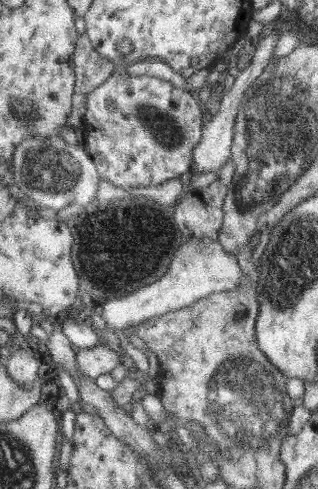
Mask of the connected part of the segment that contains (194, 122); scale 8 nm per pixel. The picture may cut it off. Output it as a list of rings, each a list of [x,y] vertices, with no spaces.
[[[118,68],[105,83],[86,96],[86,113],[83,116],[84,130],[88,136],[88,154],[95,160],[103,181],[120,189],[155,187],[173,178],[184,178],[192,172],[194,151],[202,142],[204,110],[195,92],[176,88],[169,81],[147,75],[127,74]]]

